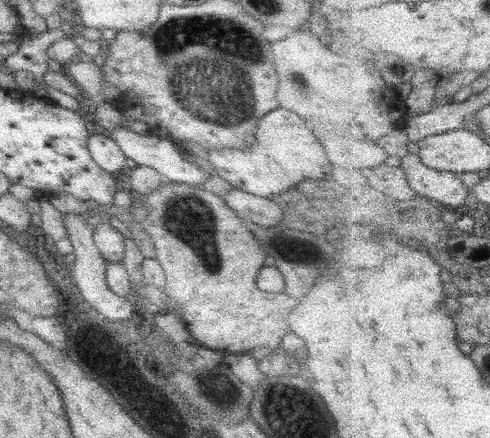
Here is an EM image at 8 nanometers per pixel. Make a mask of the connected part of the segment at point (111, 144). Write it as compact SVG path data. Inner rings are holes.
M93 134L88 136L87 148L93 162L110 174L119 174L125 168L126 156L112 136Z

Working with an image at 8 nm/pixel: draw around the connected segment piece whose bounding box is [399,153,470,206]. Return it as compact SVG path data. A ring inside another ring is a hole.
M409 153L405 158L399 161L399 164L404 169L408 183L417 192L422 205L427 199L434 199L439 203L447 206L463 206L467 195L470 194L470 188L463 184L460 173L454 173L446 170L437 170L428 167L418 154Z

